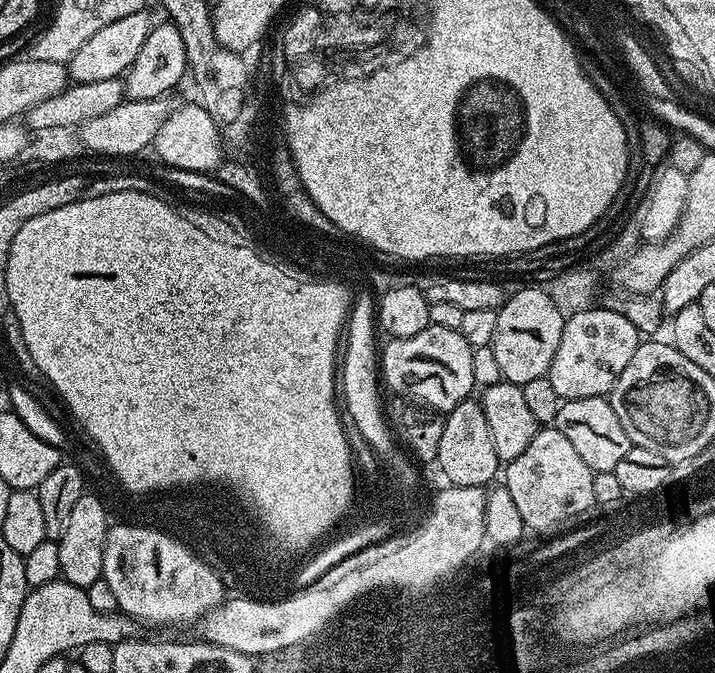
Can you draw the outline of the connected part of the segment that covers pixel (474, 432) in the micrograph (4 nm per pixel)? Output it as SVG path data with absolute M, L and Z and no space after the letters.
M469 398L458 402L454 410L446 413L443 421L442 442L436 444L434 455L440 463L441 474L448 479L445 481L452 486L484 488L495 476L497 479L502 461L494 450L494 437L490 434L490 426L486 423L486 414L479 399Z

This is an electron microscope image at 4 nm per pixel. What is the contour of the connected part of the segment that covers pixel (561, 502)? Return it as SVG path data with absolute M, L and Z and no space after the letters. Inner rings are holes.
M554 426L541 427L530 446L526 446L518 458L507 461L502 480L503 476L504 484L508 487L507 499L518 506L518 514L522 514L525 529L544 532L562 523L567 516L576 516L596 504L592 468L582 462L582 457L578 450L574 450L574 446L570 446L566 434Z

